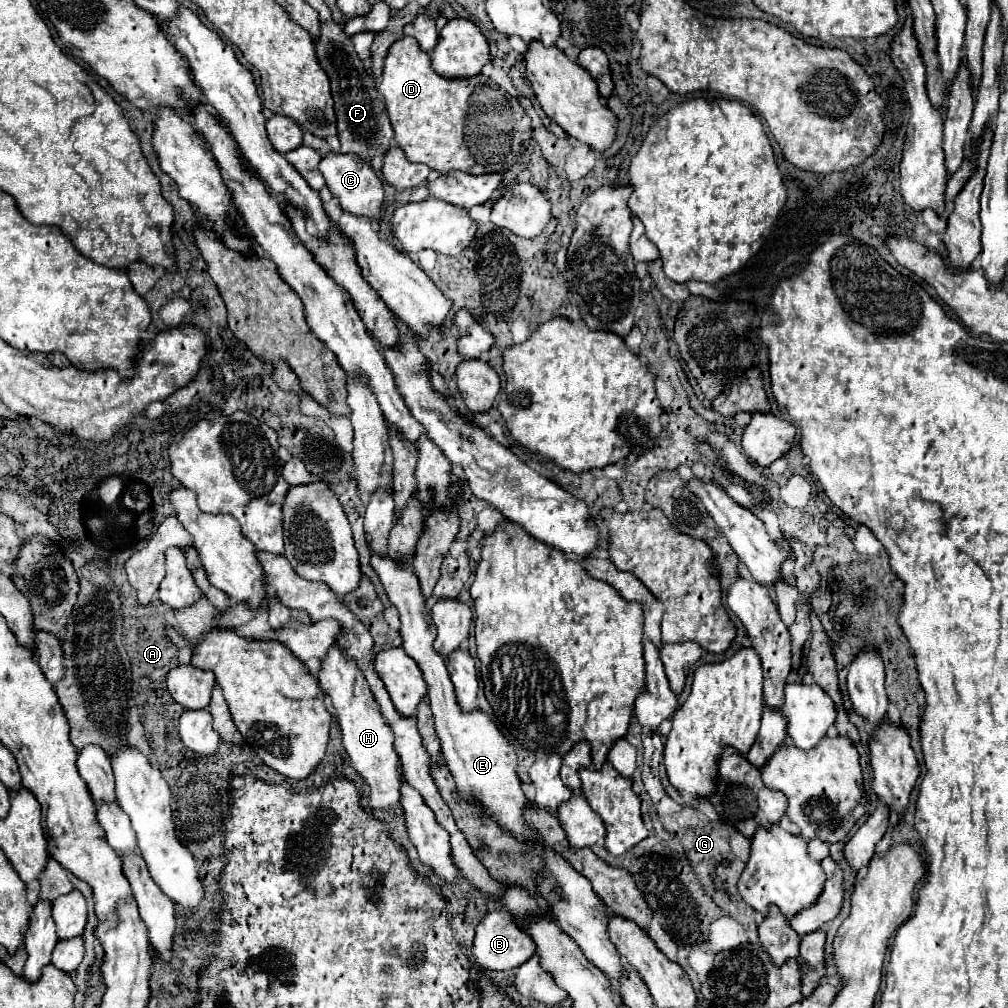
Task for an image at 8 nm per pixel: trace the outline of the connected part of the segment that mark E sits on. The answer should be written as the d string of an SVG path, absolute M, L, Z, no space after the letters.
M371 551L371 565L381 579L389 601L399 611L399 617L401 617L399 635L403 637L403 649L411 659L415 659L415 663L423 671L423 679L429 687L427 697L433 711L435 731L437 731L437 737L441 739L441 753L447 761L449 771L455 777L455 783L461 795L465 799L471 799L471 797L477 799L483 805L483 809L489 815L495 815L495 821L501 827L507 827L513 833L513 837L517 837L519 841L535 841L537 831L527 827L523 821L523 809L529 807L531 801L525 797L521 789L521 781L515 773L515 765L517 765L515 749L511 749L511 743L503 737L503 733L497 729L495 721L487 713L479 709L473 713L459 711L459 705L453 699L453 683L449 679L445 659L433 649L435 625L429 617L429 609L425 607L425 597L413 573L413 565L393 559L389 555L381 557L373 551Z

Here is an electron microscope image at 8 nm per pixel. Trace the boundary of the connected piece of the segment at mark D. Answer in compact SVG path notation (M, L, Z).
M405 35L389 47L377 89L385 99L395 143L405 151L409 161L425 163L439 173L447 173L451 169L467 173L503 173L513 163L517 163L517 157L527 149L531 141L531 119L525 115L523 107L511 93L507 93L497 83L491 83L485 75L475 75L469 79L437 75L431 69L429 55L417 45L413 37Z

